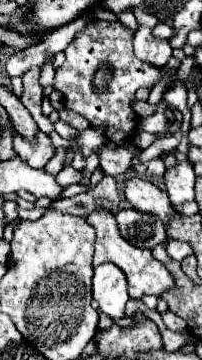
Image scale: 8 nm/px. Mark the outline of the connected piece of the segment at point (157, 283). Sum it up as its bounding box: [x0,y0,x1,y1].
[87,211,175,299]

